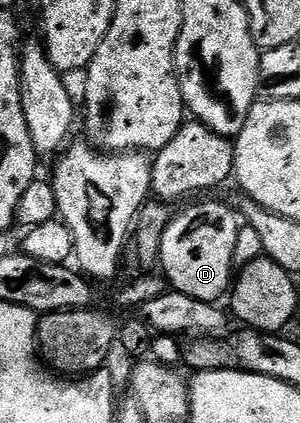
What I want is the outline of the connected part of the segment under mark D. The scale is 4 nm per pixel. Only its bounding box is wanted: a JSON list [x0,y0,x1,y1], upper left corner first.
[158,200,240,304]

